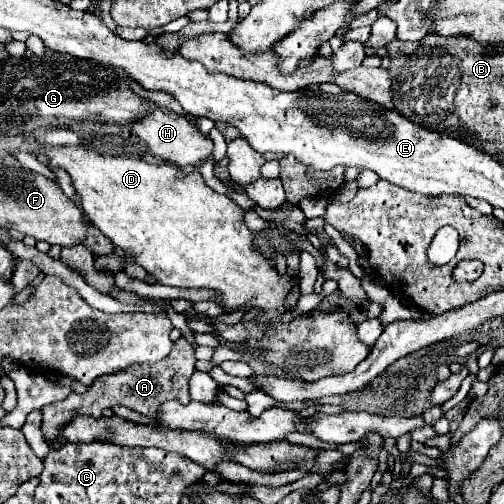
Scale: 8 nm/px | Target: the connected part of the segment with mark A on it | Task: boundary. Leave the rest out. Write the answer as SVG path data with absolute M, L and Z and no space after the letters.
M179 337L173 343L173 351L157 361L157 363L143 363L143 365L131 365L123 371L111 373L111 375L101 375L91 387L87 387L85 393L71 393L67 395L63 401L51 403L43 407L43 435L55 435L55 431L59 431L59 427L63 427L63 421L71 421L71 417L75 413L83 413L83 415L91 415L91 417L101 417L103 409L107 407L115 407L115 405L123 405L129 407L145 417L155 419L159 405L163 405L165 401L179 401L179 403L189 403L191 395L189 395L189 377L195 371L195 355L193 355L193 345L185 339Z

